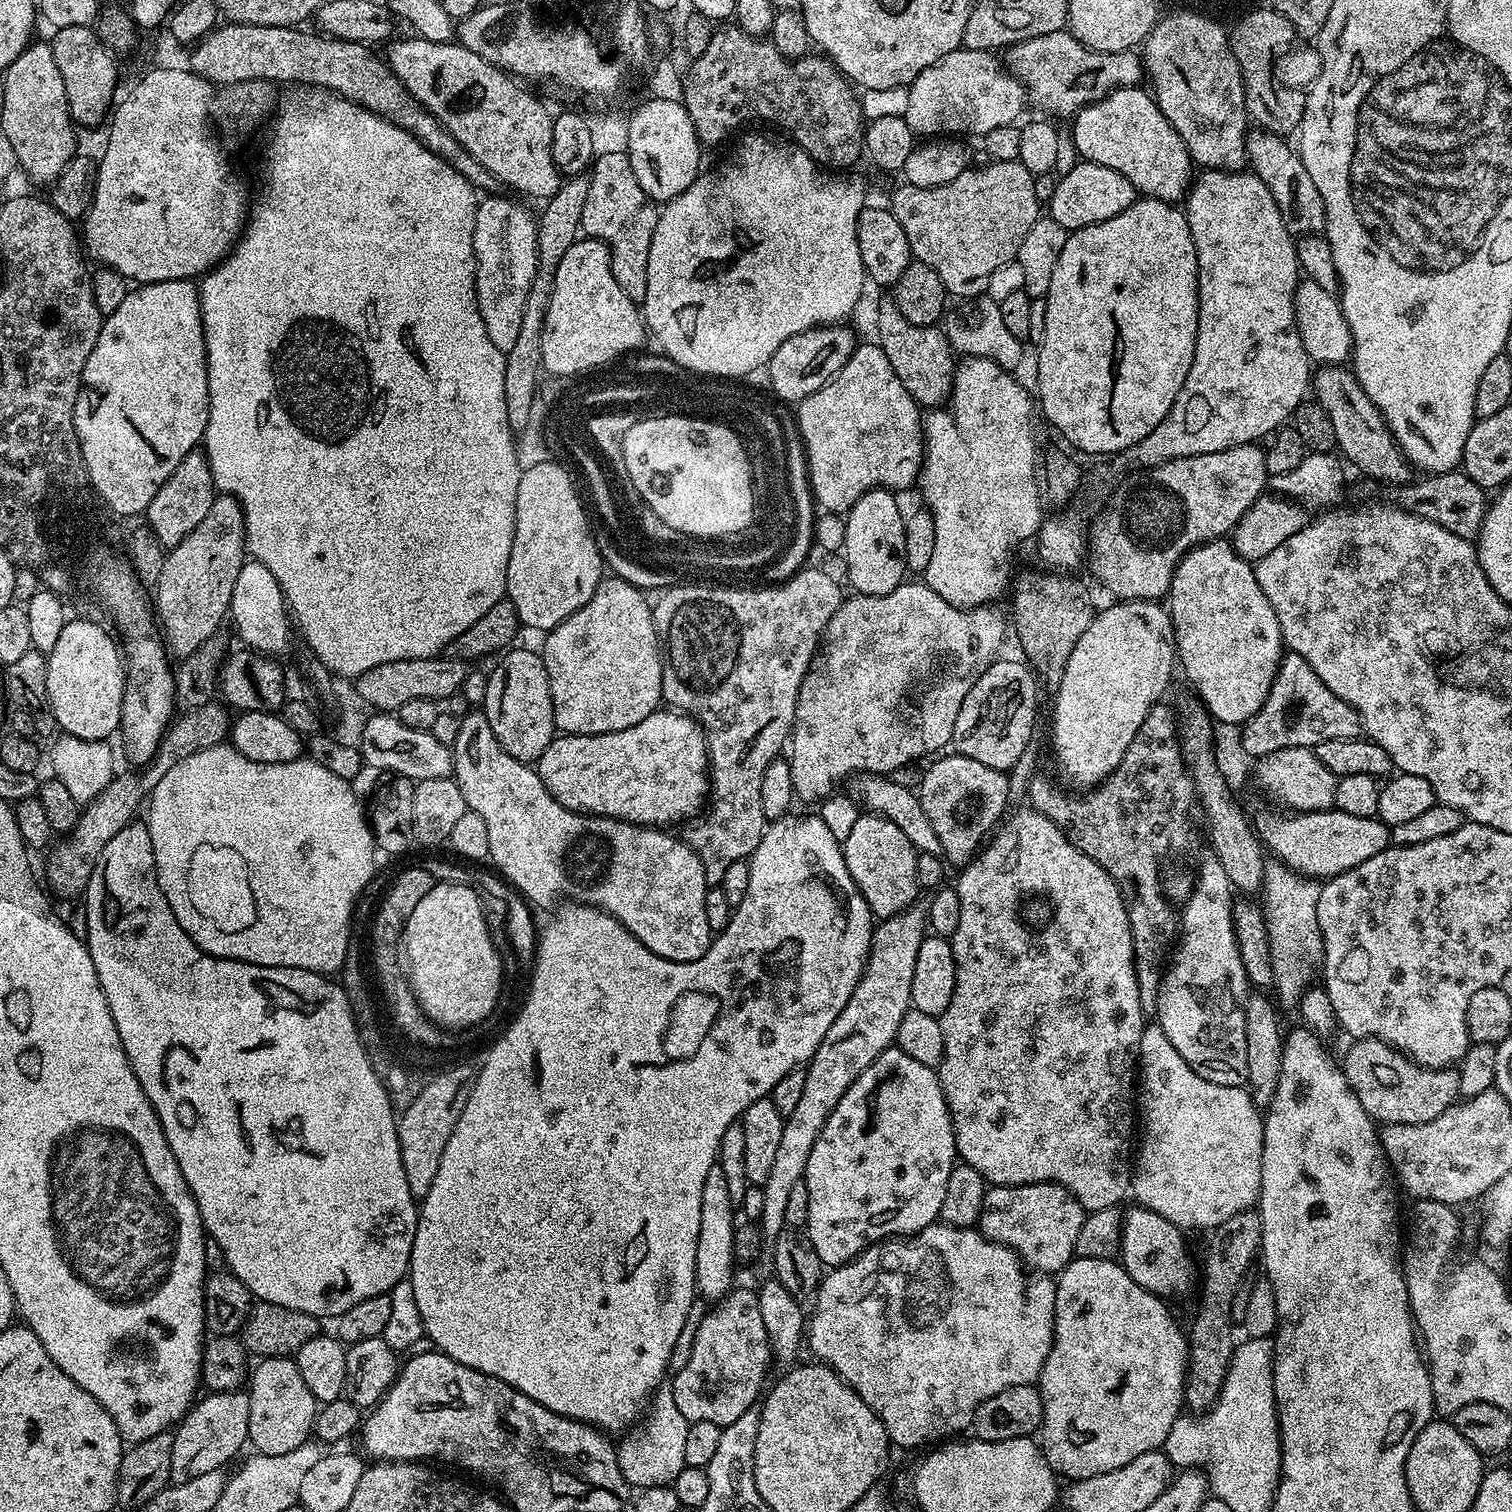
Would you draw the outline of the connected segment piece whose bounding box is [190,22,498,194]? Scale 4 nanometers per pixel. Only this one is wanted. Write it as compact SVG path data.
M224 22L212 29L208 35L197 40L192 52L191 71L212 81L217 86L235 86L250 80L275 82L283 86L315 86L329 88L347 100L363 105L374 114L402 126L414 138L421 140L434 154L438 154L454 170L458 170L473 188L484 194L497 191L496 176L478 158L474 158L452 137L437 120L433 112L428 112L402 86L398 74L389 66L387 59L375 56L366 44L335 40L319 31L303 32L300 26L279 28L278 26L258 26L257 24L237 24Z

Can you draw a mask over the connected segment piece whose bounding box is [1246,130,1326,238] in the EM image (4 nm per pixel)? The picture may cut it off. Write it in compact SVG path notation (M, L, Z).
M1263 130L1249 131L1247 163L1251 171L1262 182L1266 182L1266 190L1274 198L1278 206L1278 214L1286 226L1286 230L1294 238L1314 236L1324 231L1326 222L1326 206L1322 202L1322 194L1318 194L1318 186L1310 178L1306 166L1302 166L1302 158L1295 147L1288 145L1283 136L1275 136L1272 132Z

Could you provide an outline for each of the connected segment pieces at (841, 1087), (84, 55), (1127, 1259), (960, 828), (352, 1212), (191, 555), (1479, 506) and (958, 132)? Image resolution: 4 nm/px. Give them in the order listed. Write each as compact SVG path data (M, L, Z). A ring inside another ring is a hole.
M917 902L898 915L881 921L873 929L871 950L868 952L863 977L806 1065L805 1088L793 1113L785 1117L774 1167L762 1186L765 1192L764 1210L758 1219L758 1226L762 1231L763 1248L754 1264L757 1281L771 1279L775 1273L772 1248L778 1234L786 1227L787 1199L794 1186L803 1181L810 1151L820 1137L826 1118L841 1101L846 1090L857 1080L858 1075L870 1066L874 1058L895 1043L901 1020L911 1009L910 985L914 978L918 949L926 935L926 923L927 907Z
M66 26L55 29L53 36L56 37L51 37L50 43L54 50L54 62L58 62L58 70L62 70L62 86L66 86L68 113L81 129L92 128L100 123L103 125L118 96L117 57L108 51L91 27Z
M1132 1206L1129 1212L1125 1211L1123 1213L1123 1218L1124 1229L1122 1230L1122 1238L1120 1239L1120 1255L1118 1260L1119 1263L1123 1264L1126 1274L1130 1274L1130 1278L1134 1278L1134 1282L1138 1282L1138 1286L1150 1290L1154 1295L1161 1298L1184 1296L1191 1288L1193 1291L1194 1276L1192 1280L1192 1260L1184 1253L1184 1248L1180 1245L1182 1230L1178 1226L1166 1222L1166 1218L1162 1218L1162 1214L1154 1214L1154 1210L1150 1210L1149 1208Z
M948 755L929 763L933 764L924 772L918 795L941 843L943 855L960 866L973 859L974 853L985 843L984 835L999 822L1004 807L1009 806L1008 777L1001 769L982 766L982 762L969 756Z
M130 822L110 842L106 842L106 847L102 849L102 854L94 866L94 874L90 874L88 889L85 890L82 903L82 915L84 917L84 927L86 929L86 943L90 958L94 958L94 970L98 970L98 982L102 986L102 994L106 994L106 1002L110 1006L110 1014L114 1018L114 1026L118 1026L118 1038L120 1045L124 1047L126 1058L146 1094L150 1098L152 1109L158 1114L162 1130L166 1134L166 1142L182 1170L182 1178L186 1178L186 1186L198 1206L198 1214L204 1223L205 1233L218 1246L222 1246L224 1263L227 1271L232 1272L240 1281L252 1291L253 1297L257 1301L265 1304L277 1304L278 1306L290 1306L290 1310L302 1310L306 1314L317 1318L332 1316L339 1318L344 1312L350 1310L359 1303L366 1302L368 1298L374 1298L375 1295L391 1293L393 1286L399 1280L405 1279L409 1275L410 1265L412 1263L412 1247L416 1237L416 1218L418 1215L417 1197L410 1194L410 1186L406 1182L406 1170L402 1170L402 1154L400 1153L400 1143L398 1142L398 1123L397 1113L392 1113L393 1097L383 1088L378 1075L374 1074L374 1069L370 1064L370 1058L367 1057L366 1050L363 1048L362 1041L359 1040L358 1030L355 1028L354 1018L351 1016L350 1006L347 1005L346 994L339 983L331 984L327 975L301 968L267 968L266 966L254 966L241 960L224 960L220 956L211 956L209 952L203 952L199 946L178 926L178 918L174 918L174 910L170 910L170 902L166 902L166 894L158 886L156 877L156 863L154 862L154 850L150 842L147 823Z
M227 494L217 495L210 506L206 518L176 546L167 551L158 582L154 586L154 612L161 628L165 647L173 656L186 658L207 643L227 617L231 609L234 585L247 555L245 542L244 511L235 497Z
M1462 470L1438 472L1420 479L1424 480L1418 481L1417 484L1409 482L1395 489L1395 503L1403 508L1409 517L1438 528L1445 528L1467 540L1479 536L1480 524L1486 511L1485 489L1479 488Z
M961 46L946 54L946 58L938 58L934 66L926 66L926 70L922 70L918 78L907 85L910 99L903 118L912 133L920 138L983 138L990 134L990 130L1015 125L1016 119L1024 112L1026 93L1024 87L1009 74L1007 67L994 57L992 52L979 52Z

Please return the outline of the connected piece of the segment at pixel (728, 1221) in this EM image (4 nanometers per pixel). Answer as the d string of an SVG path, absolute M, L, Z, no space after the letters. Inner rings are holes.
M718 1162L710 1166L706 1183L702 1186L702 1218L698 1222L698 1254L696 1255L696 1290L704 1300L719 1302L732 1291L732 1275L738 1270L734 1240L737 1230L738 1208L726 1183L726 1174Z

